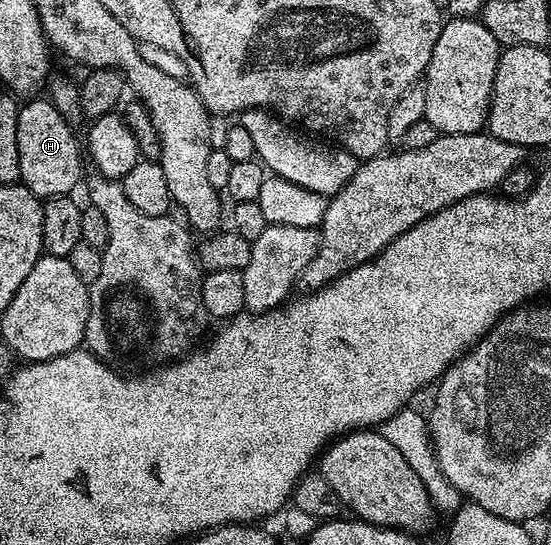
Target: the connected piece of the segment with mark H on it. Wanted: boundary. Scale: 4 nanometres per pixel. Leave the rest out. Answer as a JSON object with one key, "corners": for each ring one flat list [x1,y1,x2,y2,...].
{"corners":[[31,98,27,105,19,108,17,118,17,158,19,159,19,180,24,188,28,188,32,194,40,198,53,196,71,196,74,188,84,179,83,160,85,164,85,152,81,147,81,140,75,137,75,132,70,128,68,117,61,115,55,109,50,99]]}

